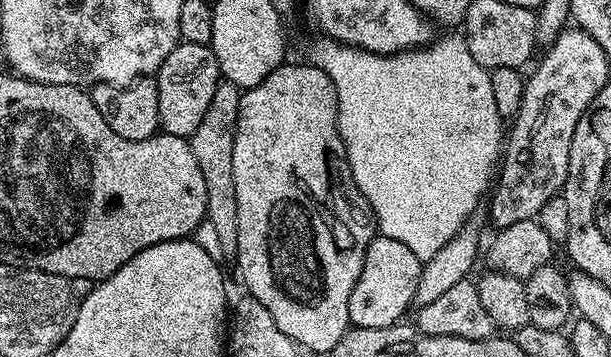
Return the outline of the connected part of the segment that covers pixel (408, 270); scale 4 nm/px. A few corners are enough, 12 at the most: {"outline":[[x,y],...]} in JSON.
{"outline":[[377,235],[349,295],[357,329],[400,324],[424,262]]}

